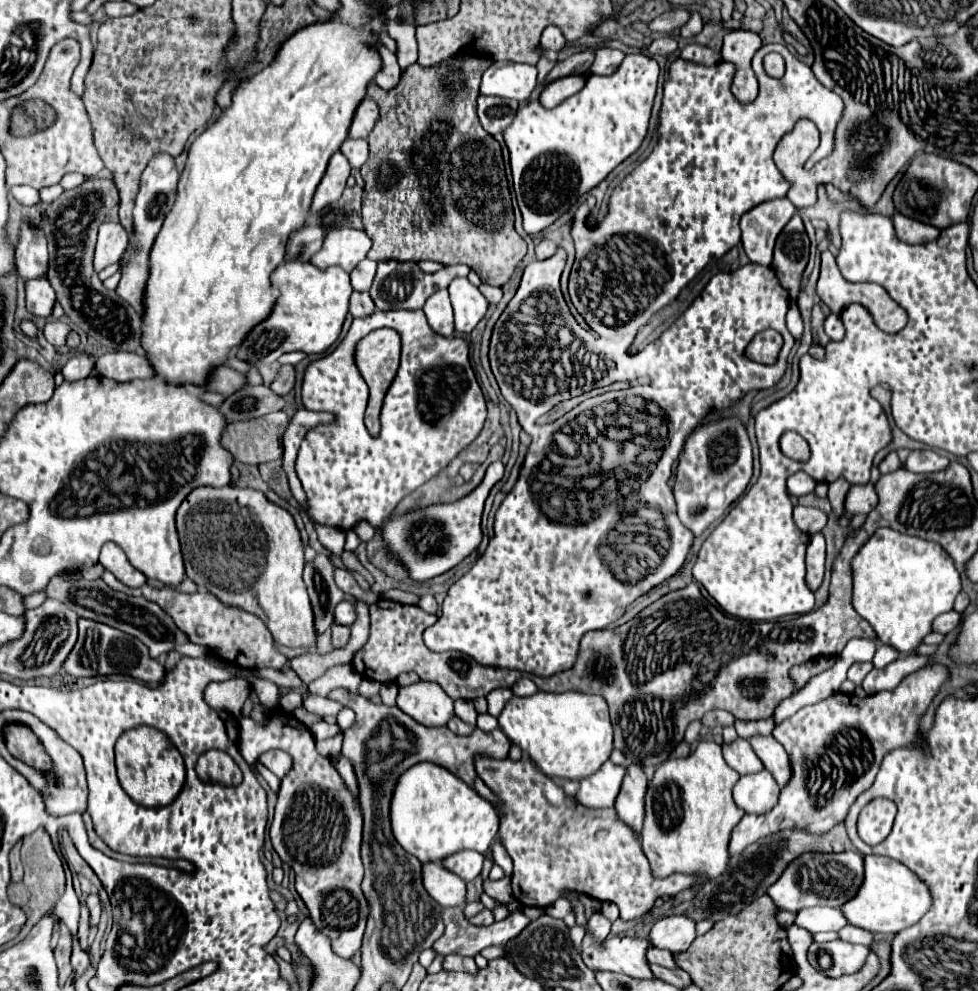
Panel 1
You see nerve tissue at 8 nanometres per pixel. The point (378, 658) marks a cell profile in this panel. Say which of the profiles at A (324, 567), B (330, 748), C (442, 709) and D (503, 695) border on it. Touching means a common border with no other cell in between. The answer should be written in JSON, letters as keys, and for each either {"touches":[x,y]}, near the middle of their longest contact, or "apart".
{"A":{"touches":[340,587]},"B":"apart","C":{"touches":[440,686]},"D":{"touches":[497,688]}}

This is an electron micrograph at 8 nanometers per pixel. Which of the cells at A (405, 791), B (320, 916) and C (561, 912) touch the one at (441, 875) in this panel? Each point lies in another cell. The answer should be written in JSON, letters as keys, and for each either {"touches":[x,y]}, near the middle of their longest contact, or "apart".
{"A":{"touches":[431,860]},"B":"apart","C":"apart"}

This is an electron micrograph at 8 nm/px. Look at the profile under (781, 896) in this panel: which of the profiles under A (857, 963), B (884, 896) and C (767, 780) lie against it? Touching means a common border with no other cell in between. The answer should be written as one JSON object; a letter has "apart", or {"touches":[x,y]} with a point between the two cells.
{"A":"apart","B":{"touches":[860,885]},"C":"apart"}

